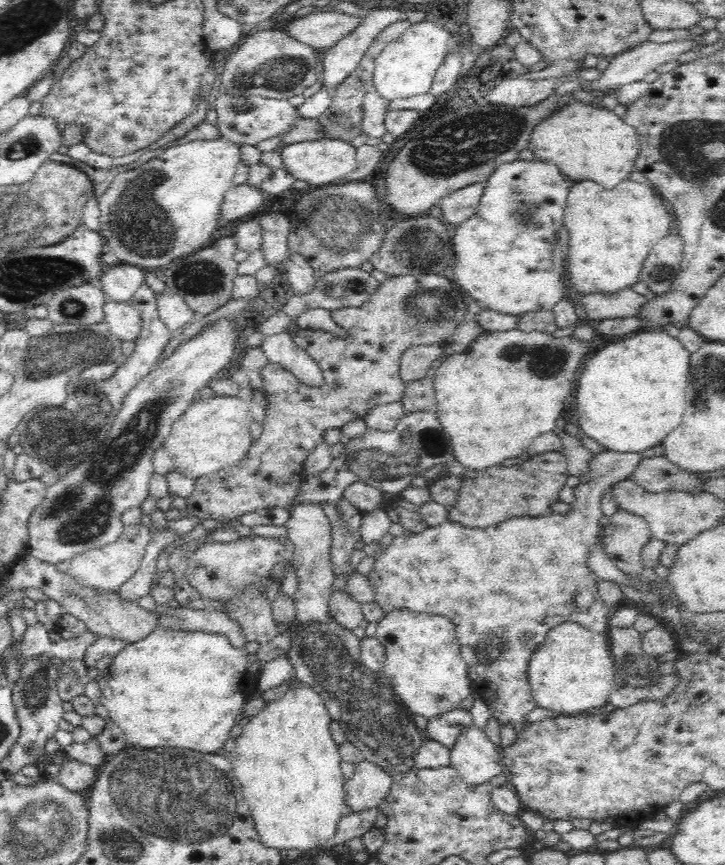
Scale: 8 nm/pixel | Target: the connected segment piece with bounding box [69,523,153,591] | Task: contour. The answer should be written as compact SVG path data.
M126 525L117 541L112 544L93 548L73 556L70 561L69 573L80 585L98 590L116 591L124 582L130 580L140 568L146 546L150 544L153 530L142 525Z

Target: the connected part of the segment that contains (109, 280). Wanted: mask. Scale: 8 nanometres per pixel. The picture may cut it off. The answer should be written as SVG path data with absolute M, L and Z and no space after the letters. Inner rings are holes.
M122 264L104 268L100 281L108 301L130 302L138 288L145 282L145 270L138 266Z

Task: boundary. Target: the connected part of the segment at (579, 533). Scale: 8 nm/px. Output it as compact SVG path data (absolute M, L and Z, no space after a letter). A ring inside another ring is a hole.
M606 449L594 454L589 464L590 481L573 488L576 499L571 503L571 511L562 512L561 515L519 516L486 528L468 528L449 520L413 536L402 534L394 537L367 575L374 591L373 601L382 607L385 615L403 608L450 618L458 630L457 641L466 646L461 654L467 663L474 696L484 700L489 707L490 717L496 718L499 723L524 722L526 715L537 708L527 679L530 656L544 642L554 625L574 621L597 634L608 632L610 606L597 592L598 578L589 569L587 556L593 550L603 522L600 510L602 494L614 483L631 478L642 459L640 452ZM578 588L589 588L594 598L591 607L580 612L570 607L574 590Z

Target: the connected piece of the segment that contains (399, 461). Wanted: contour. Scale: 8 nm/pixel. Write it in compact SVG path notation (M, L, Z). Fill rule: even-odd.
M418 410L406 413L398 420L394 431L383 432L370 429L364 436L350 440L343 448L341 455L332 460L328 470L317 478L306 478L300 489L302 494L292 502L288 508L259 508L239 516L237 519L244 526L284 526L289 521L291 508L300 503L336 504L344 491L354 482L363 482L378 488L382 492L401 494L402 490L410 486L413 478L422 475L424 470L435 464L445 464L455 458L450 437L444 434L436 411Z

